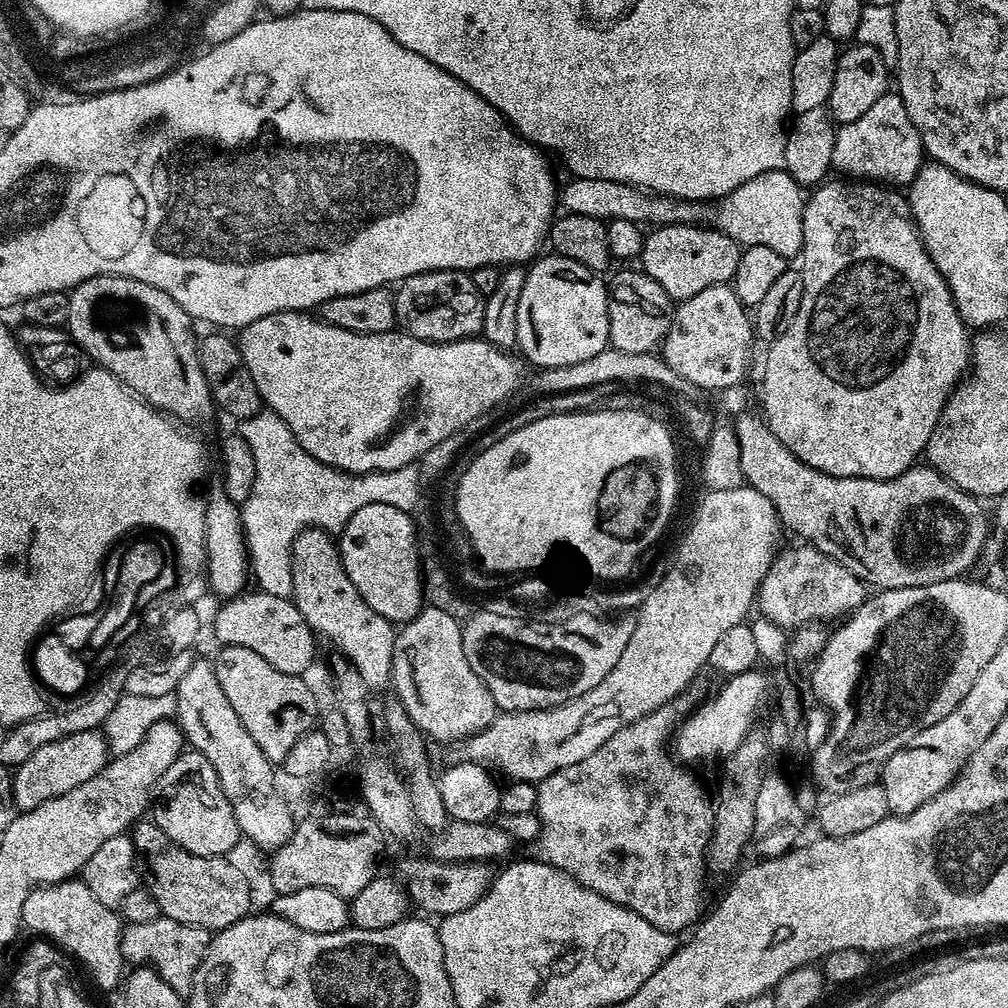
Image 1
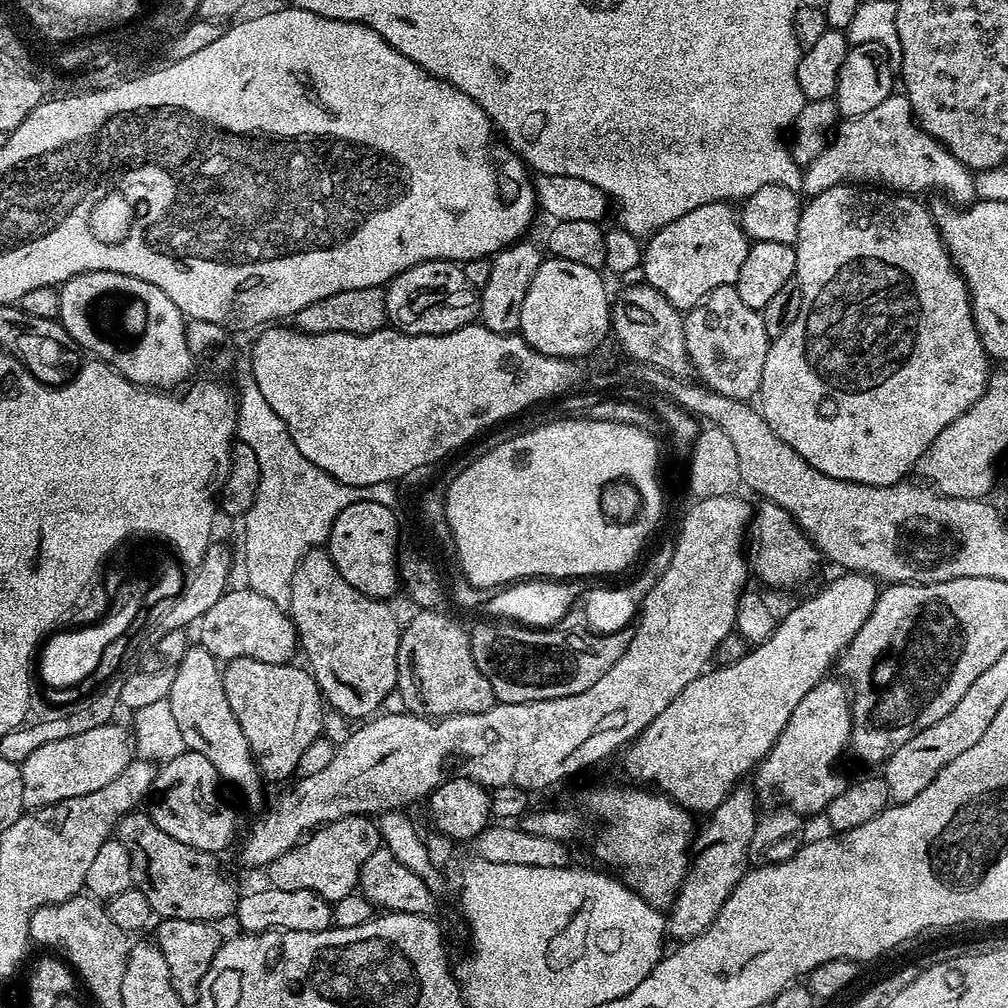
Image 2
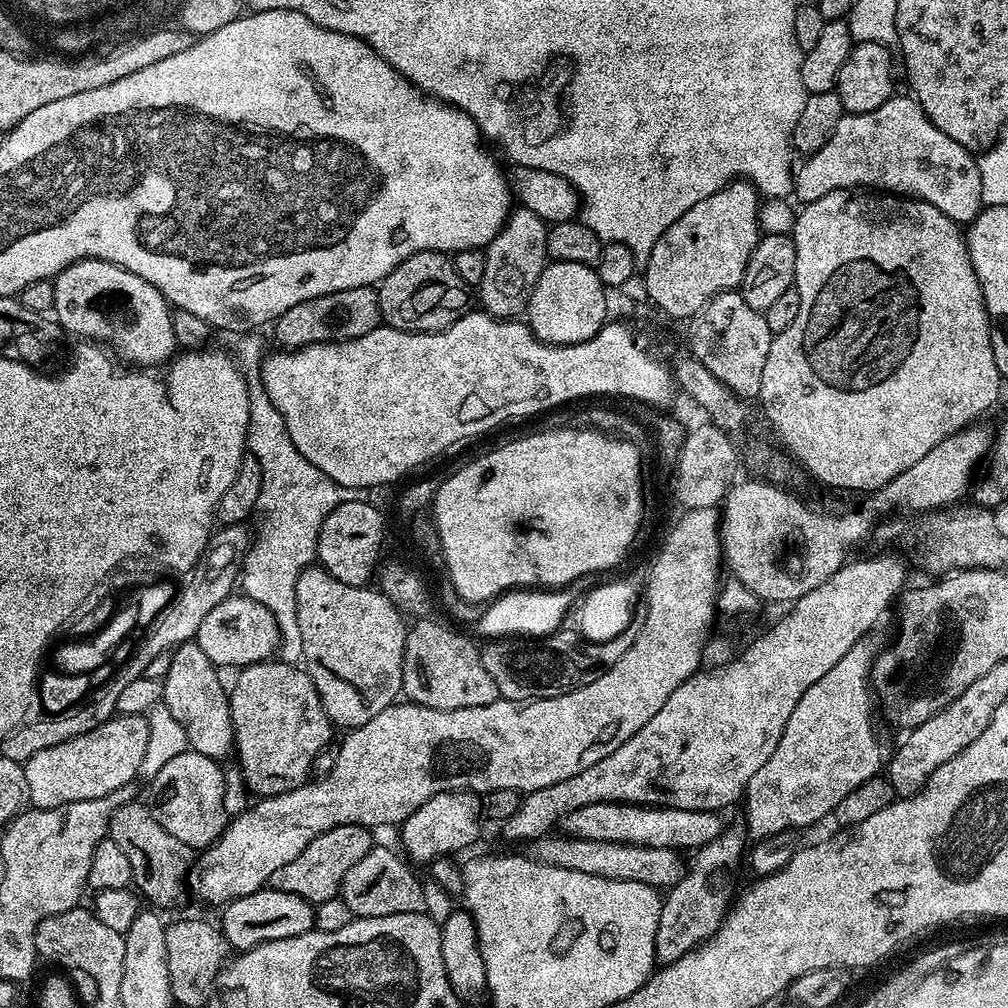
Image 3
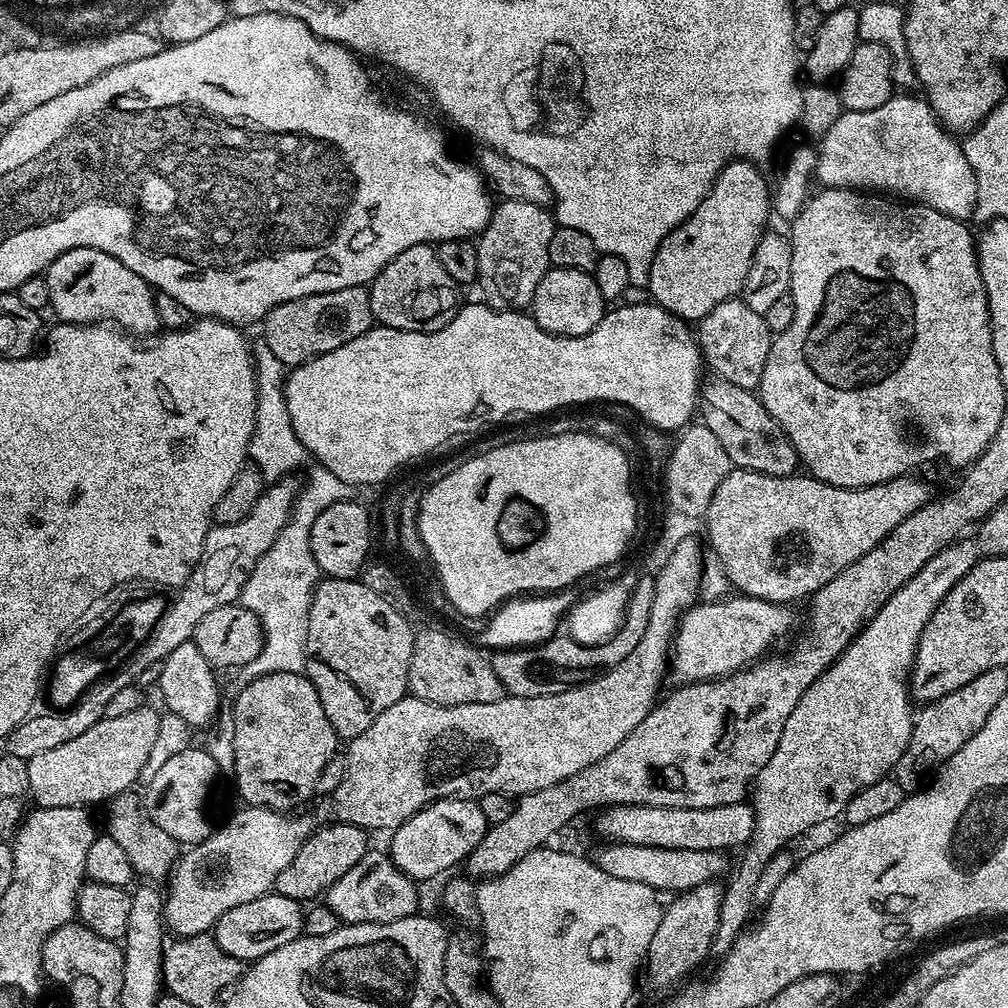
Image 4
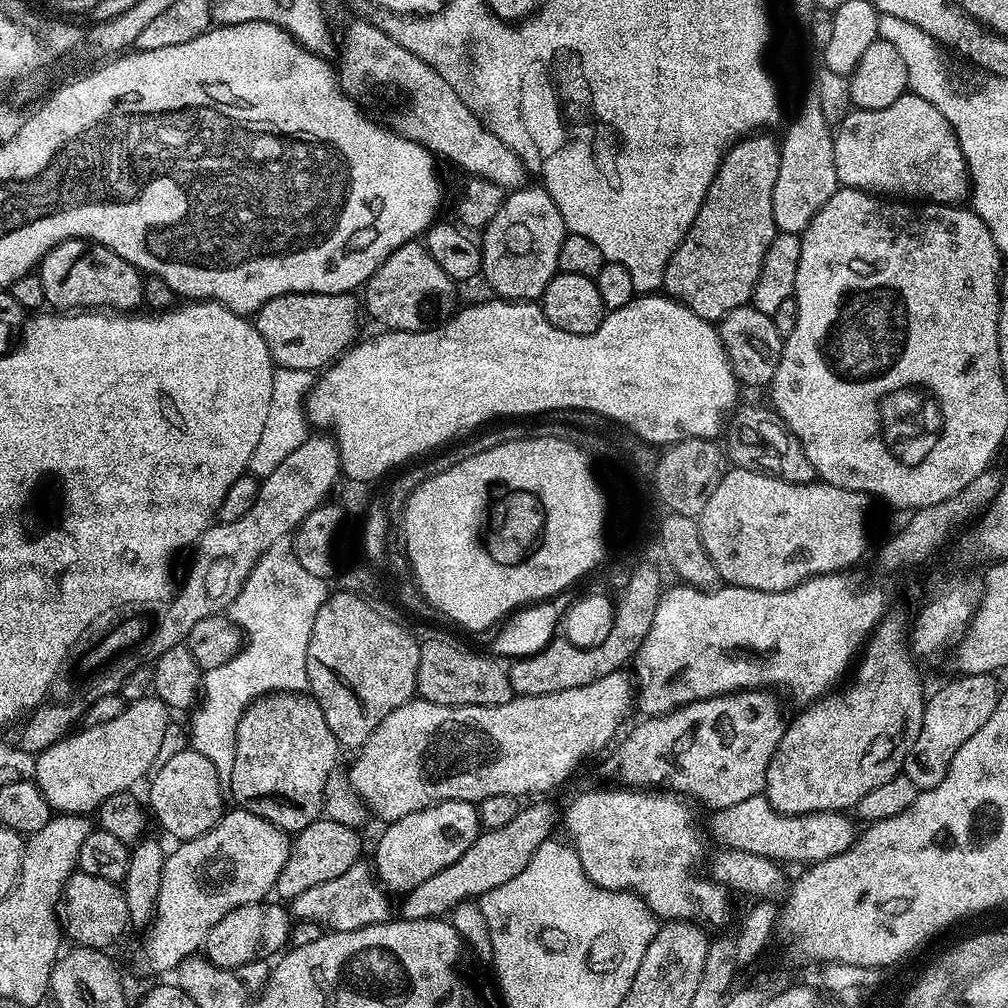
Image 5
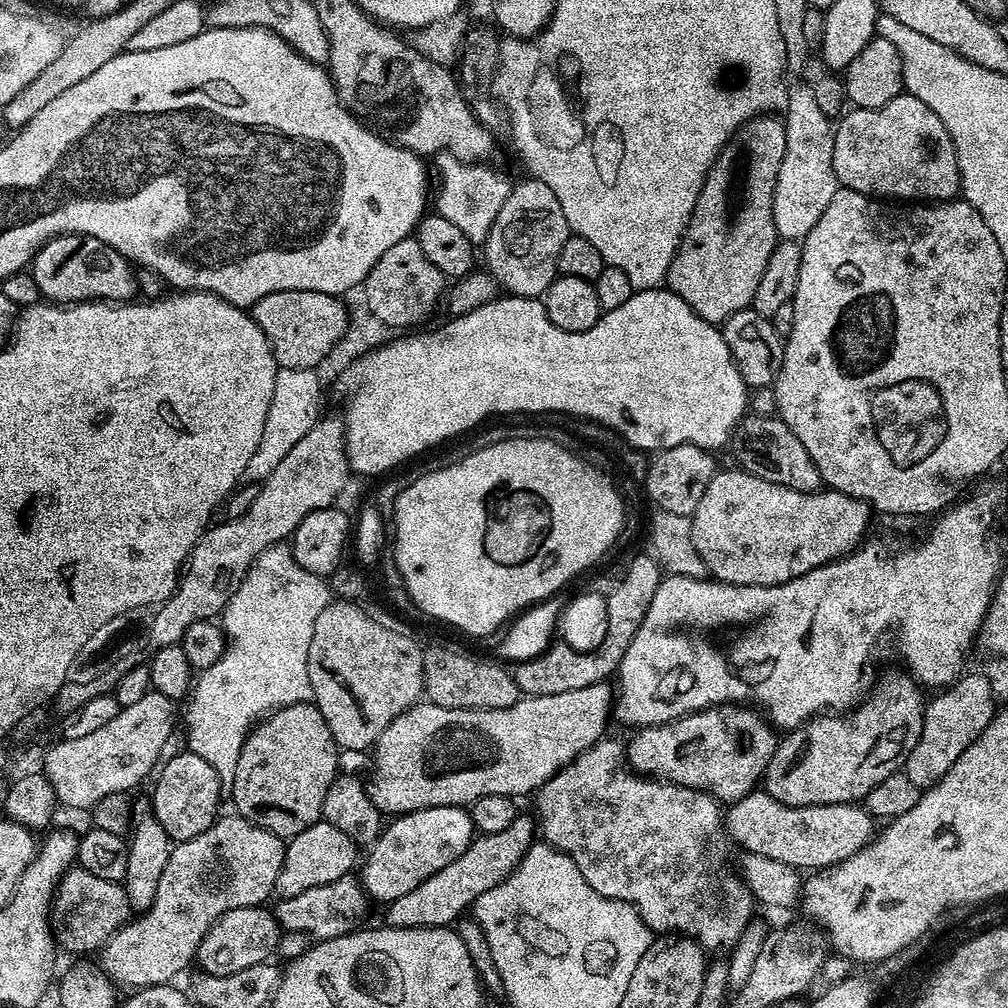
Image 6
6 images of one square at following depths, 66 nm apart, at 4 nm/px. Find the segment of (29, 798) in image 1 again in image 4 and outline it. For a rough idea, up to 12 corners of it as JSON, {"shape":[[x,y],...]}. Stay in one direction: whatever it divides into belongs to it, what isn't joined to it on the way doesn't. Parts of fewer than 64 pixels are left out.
{"shape":[[105,716],[27,761],[41,808],[103,805],[139,781],[160,717]]}

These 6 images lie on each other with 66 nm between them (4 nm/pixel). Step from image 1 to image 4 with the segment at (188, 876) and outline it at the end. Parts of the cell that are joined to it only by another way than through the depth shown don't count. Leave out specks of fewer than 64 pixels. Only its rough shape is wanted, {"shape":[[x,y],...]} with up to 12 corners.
{"shape":[[135,791],[107,801],[106,835],[137,877],[164,882],[182,846]]}

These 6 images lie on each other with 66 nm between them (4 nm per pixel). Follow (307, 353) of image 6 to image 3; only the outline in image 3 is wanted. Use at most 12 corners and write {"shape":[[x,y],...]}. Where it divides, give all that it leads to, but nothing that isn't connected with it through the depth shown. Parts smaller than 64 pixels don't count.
{"shape":[[358,286],[290,306],[281,349],[353,340],[381,327],[380,294]]}

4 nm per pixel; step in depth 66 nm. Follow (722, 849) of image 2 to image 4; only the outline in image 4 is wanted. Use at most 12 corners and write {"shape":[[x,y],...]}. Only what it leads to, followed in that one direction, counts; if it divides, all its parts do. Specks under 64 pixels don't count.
{"shape":[[723,887],[679,893],[661,911],[642,988],[673,995],[718,930]]}

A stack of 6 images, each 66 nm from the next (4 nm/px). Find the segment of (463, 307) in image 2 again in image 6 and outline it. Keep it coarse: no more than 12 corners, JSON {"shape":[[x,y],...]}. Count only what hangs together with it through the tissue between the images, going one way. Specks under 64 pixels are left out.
{"shape":[[415,238],[390,246],[363,285],[389,330],[415,329],[445,276]]}

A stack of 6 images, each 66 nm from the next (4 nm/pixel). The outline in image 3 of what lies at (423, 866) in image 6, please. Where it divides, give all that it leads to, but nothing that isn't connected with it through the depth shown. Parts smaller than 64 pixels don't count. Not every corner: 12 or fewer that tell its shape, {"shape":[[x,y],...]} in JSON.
{"shape":[[438,794],[399,825],[403,855],[428,866],[479,838],[482,800]]}

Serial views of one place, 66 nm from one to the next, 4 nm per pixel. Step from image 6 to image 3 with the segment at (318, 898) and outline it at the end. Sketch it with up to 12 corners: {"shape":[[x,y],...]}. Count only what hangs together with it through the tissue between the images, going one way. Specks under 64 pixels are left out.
{"shape":[[388,848],[350,866],[353,917],[424,912],[424,884]]}

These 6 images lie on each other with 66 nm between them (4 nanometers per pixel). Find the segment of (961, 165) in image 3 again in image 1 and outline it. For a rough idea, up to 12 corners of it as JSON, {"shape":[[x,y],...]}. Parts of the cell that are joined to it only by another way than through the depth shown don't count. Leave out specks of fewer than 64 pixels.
{"shape":[[898,94],[839,125],[832,168],[907,186],[926,153]]}

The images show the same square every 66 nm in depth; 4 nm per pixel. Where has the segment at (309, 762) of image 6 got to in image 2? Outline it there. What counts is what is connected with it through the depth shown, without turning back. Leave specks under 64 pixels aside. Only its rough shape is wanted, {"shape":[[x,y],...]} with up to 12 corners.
{"shape":[[234,658],[230,710],[261,777],[295,777],[325,731],[316,677]]}

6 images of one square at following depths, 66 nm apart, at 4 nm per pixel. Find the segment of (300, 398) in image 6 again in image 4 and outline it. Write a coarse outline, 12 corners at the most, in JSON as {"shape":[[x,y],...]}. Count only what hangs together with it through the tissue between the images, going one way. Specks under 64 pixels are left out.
{"shape":[[254,348],[256,422],[248,454],[265,481],[306,453],[286,408],[286,365]]}

